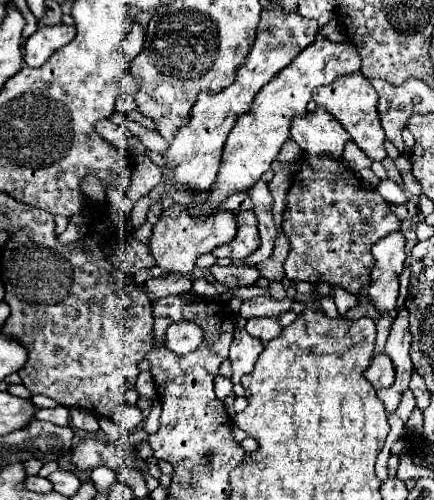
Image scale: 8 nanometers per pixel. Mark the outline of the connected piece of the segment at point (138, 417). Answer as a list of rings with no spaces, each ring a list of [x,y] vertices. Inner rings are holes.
[[[120,405],[116,411],[114,411],[114,421],[122,427],[128,427],[128,429],[134,429],[136,425],[140,425],[144,421],[144,415],[138,407],[130,407],[130,405]]]

